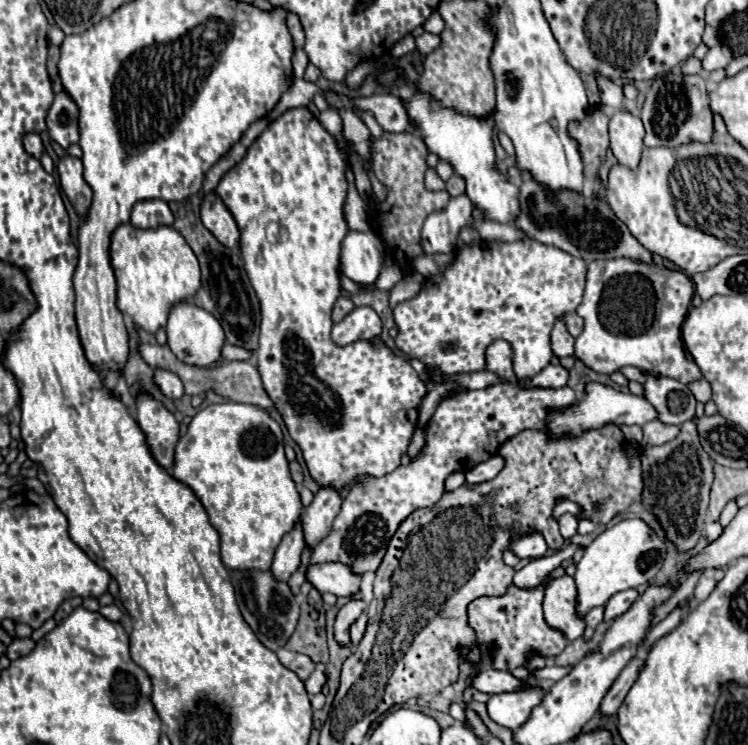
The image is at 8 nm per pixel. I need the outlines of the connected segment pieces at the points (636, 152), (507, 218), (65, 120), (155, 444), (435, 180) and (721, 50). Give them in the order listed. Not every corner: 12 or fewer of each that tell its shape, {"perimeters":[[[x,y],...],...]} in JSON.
{"perimeters":[[[636,113],[610,117],[614,157],[636,167],[642,155],[644,127]],[[406,101],[428,149],[488,219],[512,223],[518,187],[494,169],[494,121]],[[60,91],[46,117],[64,149],[78,143],[78,107]],[[140,391],[136,421],[154,459],[170,469],[178,421]],[[436,169],[426,171],[426,187],[440,191],[446,183],[440,179]],[[716,45],[702,59],[704,71],[714,71],[730,63],[732,51]]]}

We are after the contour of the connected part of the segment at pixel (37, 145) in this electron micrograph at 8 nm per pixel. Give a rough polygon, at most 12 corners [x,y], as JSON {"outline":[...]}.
{"outline":[[38,133],[24,137],[24,147],[32,157],[40,159],[44,143]]}

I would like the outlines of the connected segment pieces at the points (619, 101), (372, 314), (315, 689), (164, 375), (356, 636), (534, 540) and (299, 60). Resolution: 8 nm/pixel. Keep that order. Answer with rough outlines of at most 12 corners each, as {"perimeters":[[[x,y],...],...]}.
{"perimeters":[[[594,75],[602,105],[624,107],[622,87]],[[354,307],[332,329],[336,345],[380,335],[372,307]],[[316,664],[314,671],[304,681],[306,691],[316,695],[326,681],[324,664]],[[156,369],[154,381],[170,399],[180,399],[184,387],[172,371]],[[366,613],[350,627],[352,649],[360,643],[366,631]],[[538,533],[516,537],[512,549],[520,559],[536,559],[548,553]],[[302,49],[294,51],[294,77],[302,77],[308,65]]]}

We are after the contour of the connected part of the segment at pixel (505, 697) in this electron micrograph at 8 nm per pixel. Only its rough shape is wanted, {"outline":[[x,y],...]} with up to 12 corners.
{"outline":[[532,681],[520,691],[492,695],[488,713],[518,729],[546,691]]}

